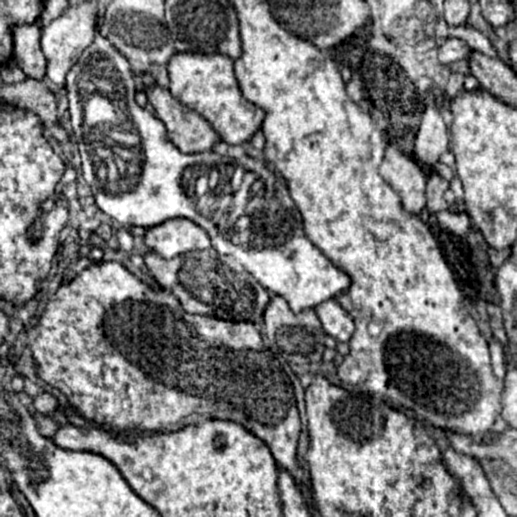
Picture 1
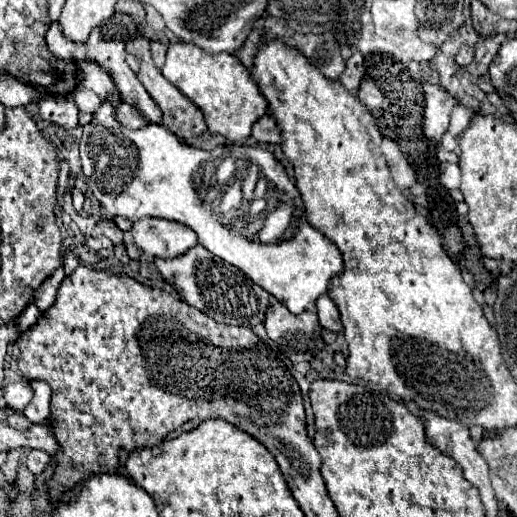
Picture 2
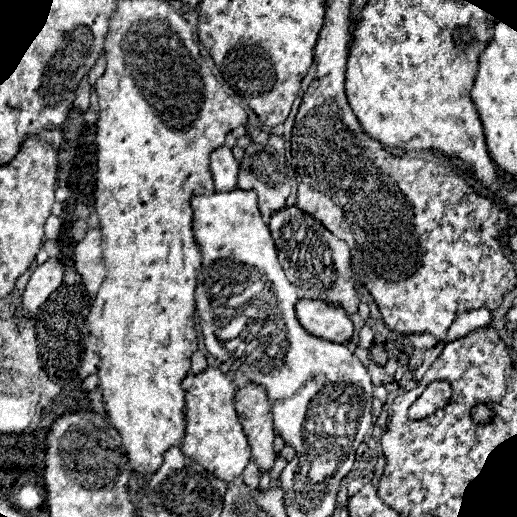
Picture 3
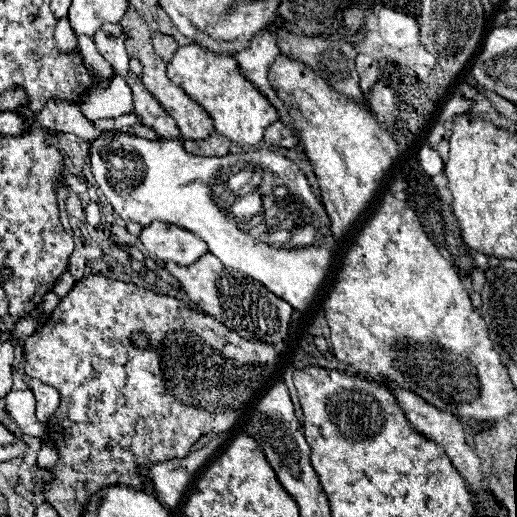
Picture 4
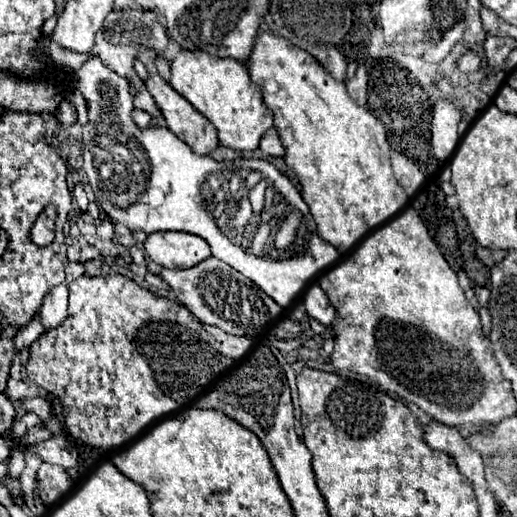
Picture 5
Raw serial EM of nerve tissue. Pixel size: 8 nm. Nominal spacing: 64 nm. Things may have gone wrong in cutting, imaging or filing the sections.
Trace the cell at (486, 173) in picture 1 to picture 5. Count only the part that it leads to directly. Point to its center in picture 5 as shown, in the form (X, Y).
(501, 165)

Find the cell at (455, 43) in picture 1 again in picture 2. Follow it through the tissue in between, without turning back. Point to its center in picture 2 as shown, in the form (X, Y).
(465, 56)

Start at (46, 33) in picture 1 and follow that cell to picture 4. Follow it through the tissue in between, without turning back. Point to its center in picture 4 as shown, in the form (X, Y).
(97, 0)

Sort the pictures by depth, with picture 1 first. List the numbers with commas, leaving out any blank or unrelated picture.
1, 3, 5, 2, 4

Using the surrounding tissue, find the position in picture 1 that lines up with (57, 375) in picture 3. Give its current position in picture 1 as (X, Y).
(375, 57)

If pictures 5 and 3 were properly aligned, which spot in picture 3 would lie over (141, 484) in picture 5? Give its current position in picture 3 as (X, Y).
(469, 105)

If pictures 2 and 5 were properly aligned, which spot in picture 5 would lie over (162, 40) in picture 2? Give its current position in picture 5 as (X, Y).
(167, 45)

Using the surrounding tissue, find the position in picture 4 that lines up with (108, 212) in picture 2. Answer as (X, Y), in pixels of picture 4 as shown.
(120, 220)

